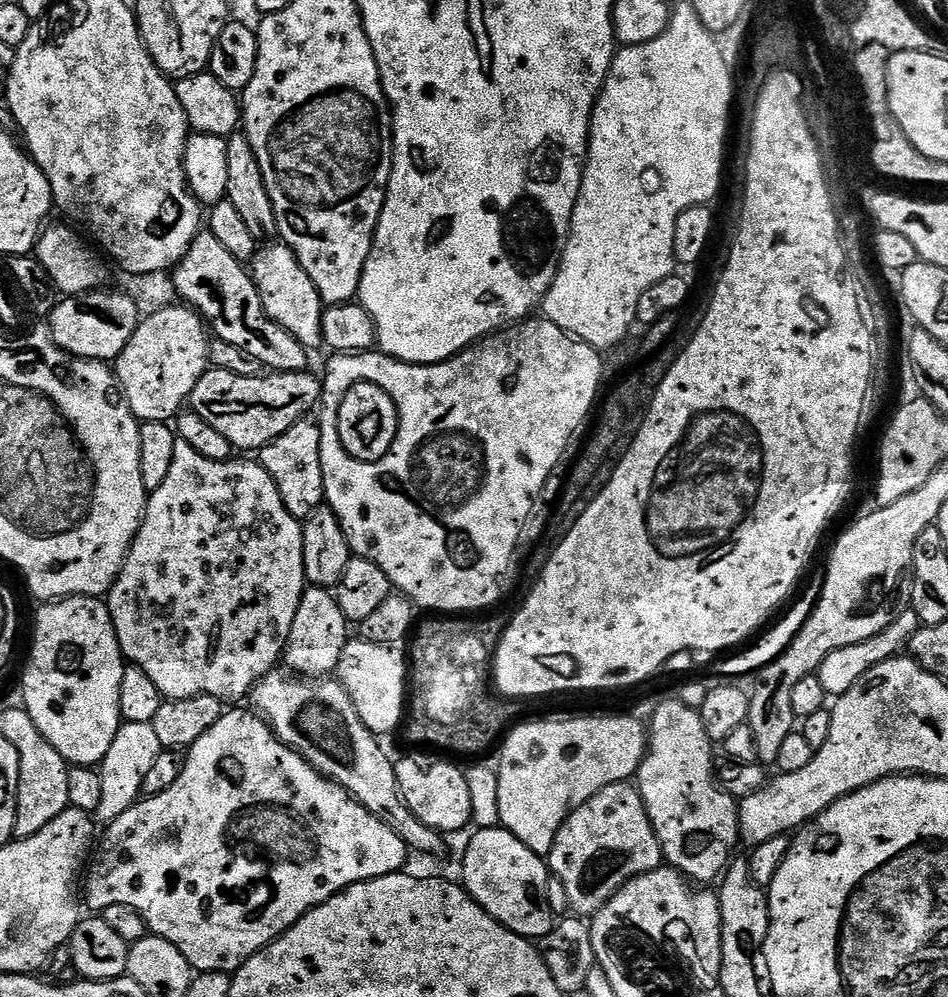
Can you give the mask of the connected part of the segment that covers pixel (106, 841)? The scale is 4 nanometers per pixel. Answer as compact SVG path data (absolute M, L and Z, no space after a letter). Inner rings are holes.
M252 710L247 711L225 711L218 722L214 722L214 726L210 726L210 730L206 730L206 734L202 734L202 738L198 738L198 742L187 749L182 774L178 774L178 782L174 782L170 790L162 790L162 794L157 796L144 796L134 806L130 806L126 814L114 818L105 827L108 829L105 830L104 837L103 832L99 837L94 859L87 865L86 879L82 884L83 899L87 907L89 904L96 911L93 913L103 913L110 906L134 906L134 910L138 910L138 914L142 914L147 922L149 933L178 946L178 950L182 950L197 973L235 973L254 953L261 952L267 944L293 928L311 908L324 904L331 896L337 896L352 884L361 884L401 871L408 856L410 857L408 843L398 838L391 826L370 814L370 810L357 802L342 785L323 776L315 766L307 764L294 749L280 741L263 716Z

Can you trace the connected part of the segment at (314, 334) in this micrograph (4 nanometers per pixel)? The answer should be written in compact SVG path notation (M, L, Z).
M283 242L265 243L250 261L250 273L270 319L293 335L302 347L307 350L314 350L316 347L319 349L324 343L322 318L326 305L320 299L314 282L310 282L310 274L302 270L291 248Z

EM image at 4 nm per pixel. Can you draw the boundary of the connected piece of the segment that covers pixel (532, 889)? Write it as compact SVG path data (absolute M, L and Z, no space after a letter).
M503 826L476 828L464 848L462 887L486 914L490 914L514 934L542 938L550 934L554 923L552 904L548 901L550 869L545 857L534 854L526 842L514 838Z

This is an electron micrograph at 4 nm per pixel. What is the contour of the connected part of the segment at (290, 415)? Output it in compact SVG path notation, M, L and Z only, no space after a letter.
M209 367L202 374L198 386L194 386L190 397L191 411L197 412L222 438L226 438L233 449L253 448L259 450L265 448L278 434L286 434L294 422L298 422L303 416L309 415L319 405L322 395L322 380L319 375L311 376L311 371L278 372L261 374L259 376L243 377L242 374L231 373L230 370Z

